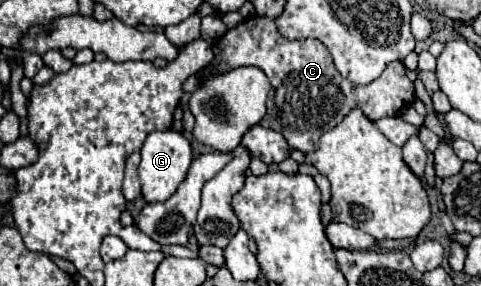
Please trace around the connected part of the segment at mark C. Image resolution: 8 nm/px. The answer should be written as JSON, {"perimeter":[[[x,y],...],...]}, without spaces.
{"perimeter":[[[251,17],[241,21],[235,29],[229,29],[213,47],[213,69],[215,73],[231,71],[237,67],[255,65],[271,81],[267,115],[261,125],[279,131],[291,149],[309,153],[317,147],[317,141],[323,131],[333,129],[343,117],[353,109],[361,107],[365,117],[377,121],[381,117],[399,115],[407,105],[415,101],[413,83],[405,75],[405,65],[393,61],[387,65],[383,75],[369,85],[353,85],[345,77],[341,79],[339,71],[333,65],[333,59],[327,47],[317,39],[289,41],[277,31],[277,25],[269,17]]]}

